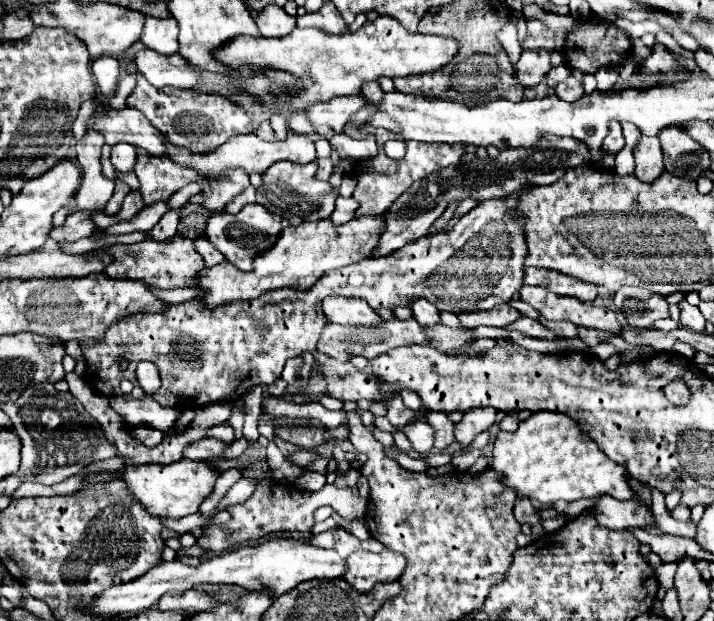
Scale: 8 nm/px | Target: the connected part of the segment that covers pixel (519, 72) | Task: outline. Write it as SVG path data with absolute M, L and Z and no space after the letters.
M545 48L523 50L521 58L515 66L515 76L523 88L533 88L545 78L545 74L551 68L553 66L551 66L551 52L549 50L545 50Z

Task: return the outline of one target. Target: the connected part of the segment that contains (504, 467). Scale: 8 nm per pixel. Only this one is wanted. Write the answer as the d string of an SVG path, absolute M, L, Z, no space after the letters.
M537 412L531 418L519 422L519 428L511 434L499 432L493 442L493 456L491 456L491 470L501 474L501 484L507 488L513 488L517 492L517 498L531 498L541 504L553 504L557 500L575 502L581 498L591 498L599 494L609 494L617 500L631 500L635 498L633 490L627 484L627 470L619 464L615 464L611 458L605 456L603 450L583 432L579 432L579 426L575 420L567 416L559 416L555 412Z

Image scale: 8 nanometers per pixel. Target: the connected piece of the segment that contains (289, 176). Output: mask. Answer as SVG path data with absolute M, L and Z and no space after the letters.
M287 160L275 162L265 174L263 174L263 184L257 188L257 202L263 204L271 214L283 216L289 220L293 226L305 222L305 220L319 220L319 218L329 218L329 214L335 208L335 198L329 198L327 202L327 184L313 180L313 174L317 170L317 162L309 164L293 164Z

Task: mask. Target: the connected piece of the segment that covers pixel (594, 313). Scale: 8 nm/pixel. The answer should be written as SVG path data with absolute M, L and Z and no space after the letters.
M521 286L519 294L523 302L531 304L547 320L567 320L585 328L619 332L619 322L611 308L583 304L577 298L557 296L539 286Z

